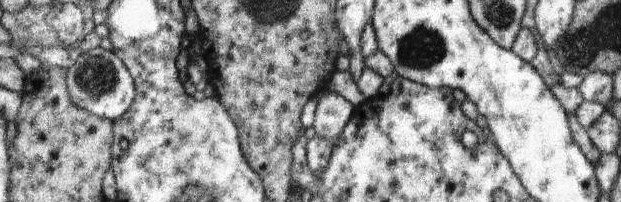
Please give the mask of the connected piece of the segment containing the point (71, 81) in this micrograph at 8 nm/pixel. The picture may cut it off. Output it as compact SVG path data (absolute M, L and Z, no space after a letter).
M99 46L88 52L82 52L75 65L66 70L66 86L73 105L112 122L131 107L136 94L133 78L121 59L111 50Z

